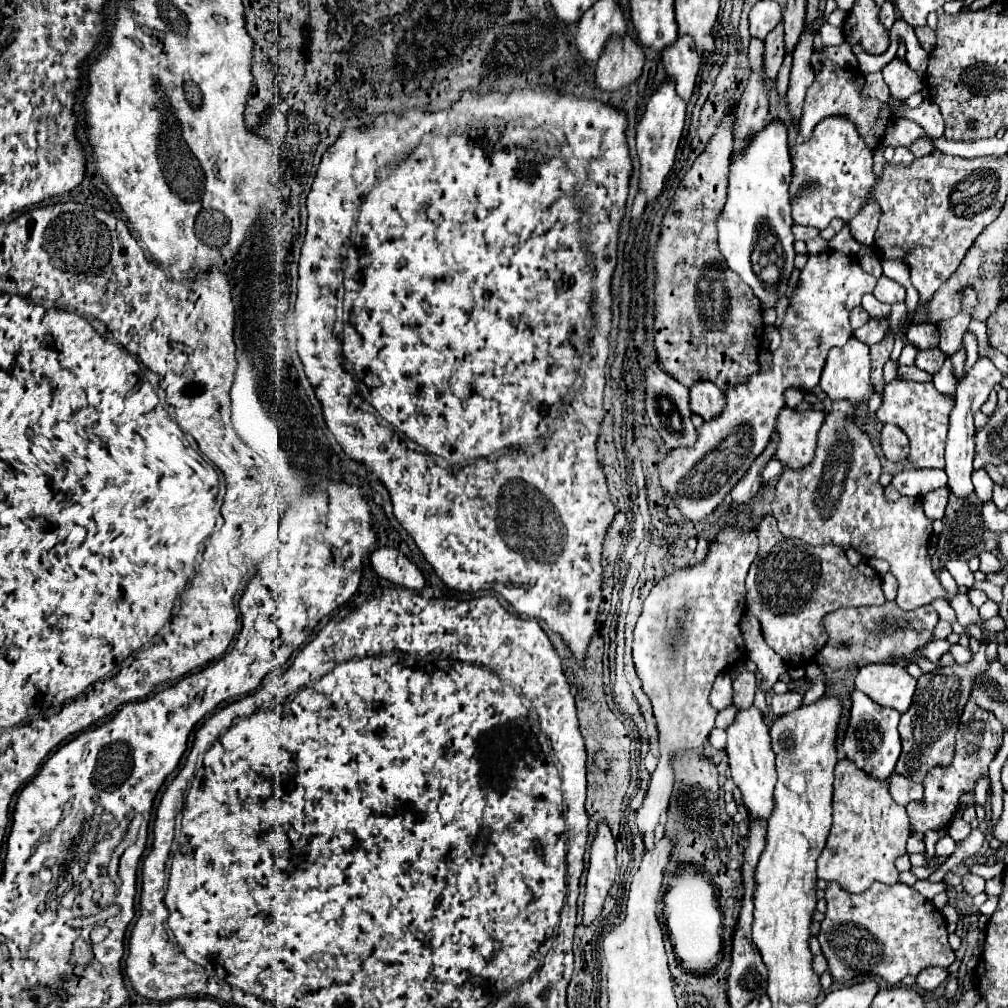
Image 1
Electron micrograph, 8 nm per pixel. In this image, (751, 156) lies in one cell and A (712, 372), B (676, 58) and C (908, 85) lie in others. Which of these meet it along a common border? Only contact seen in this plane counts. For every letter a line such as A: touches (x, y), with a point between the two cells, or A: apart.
A: touches (717, 240)
B: apart
C: apart

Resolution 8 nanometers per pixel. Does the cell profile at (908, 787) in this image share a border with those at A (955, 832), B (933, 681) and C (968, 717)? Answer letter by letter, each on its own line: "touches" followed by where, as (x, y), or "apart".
A: apart
B: touches (907, 777)
C: touches (920, 798)

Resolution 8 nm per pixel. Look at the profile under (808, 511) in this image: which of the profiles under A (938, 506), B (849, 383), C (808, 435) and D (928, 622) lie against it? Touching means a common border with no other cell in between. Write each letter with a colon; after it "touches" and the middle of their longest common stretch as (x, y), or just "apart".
A: touches (924, 510)
B: touches (846, 399)
C: touches (814, 450)
D: touches (911, 609)

